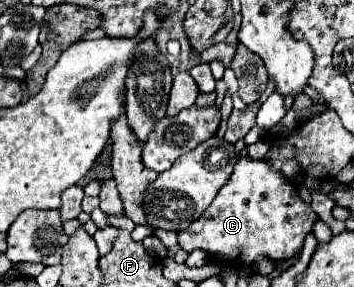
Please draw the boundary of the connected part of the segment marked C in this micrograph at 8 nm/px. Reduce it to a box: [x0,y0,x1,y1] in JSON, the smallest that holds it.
[179,156,317,264]

